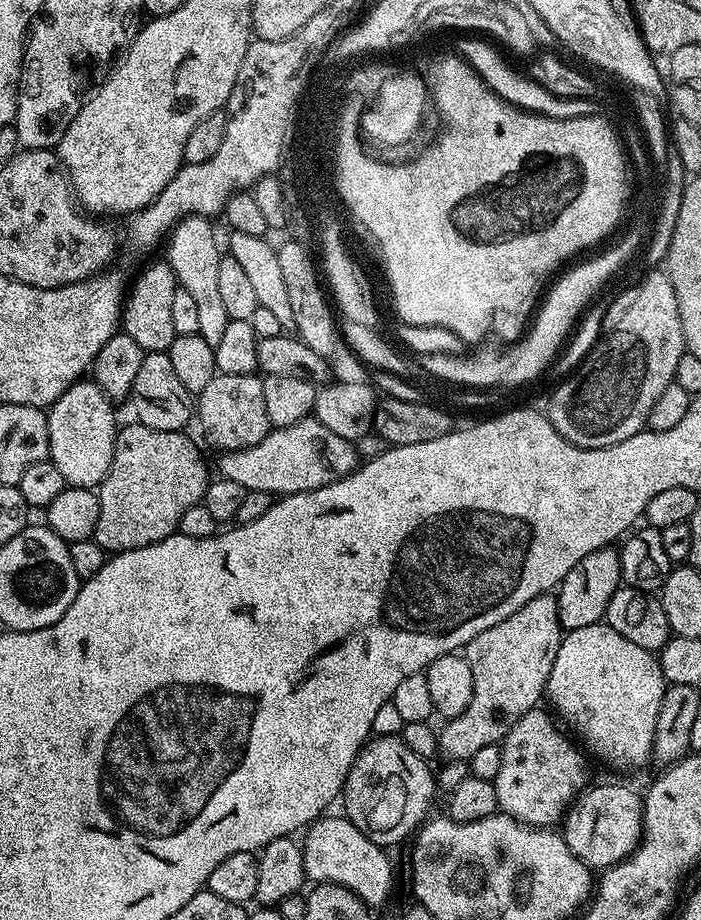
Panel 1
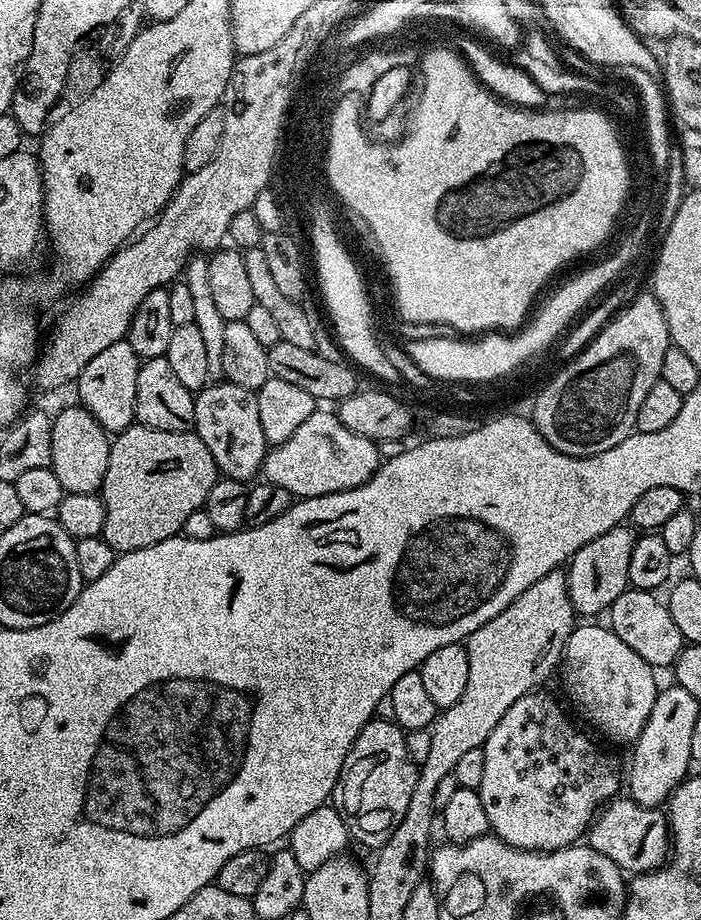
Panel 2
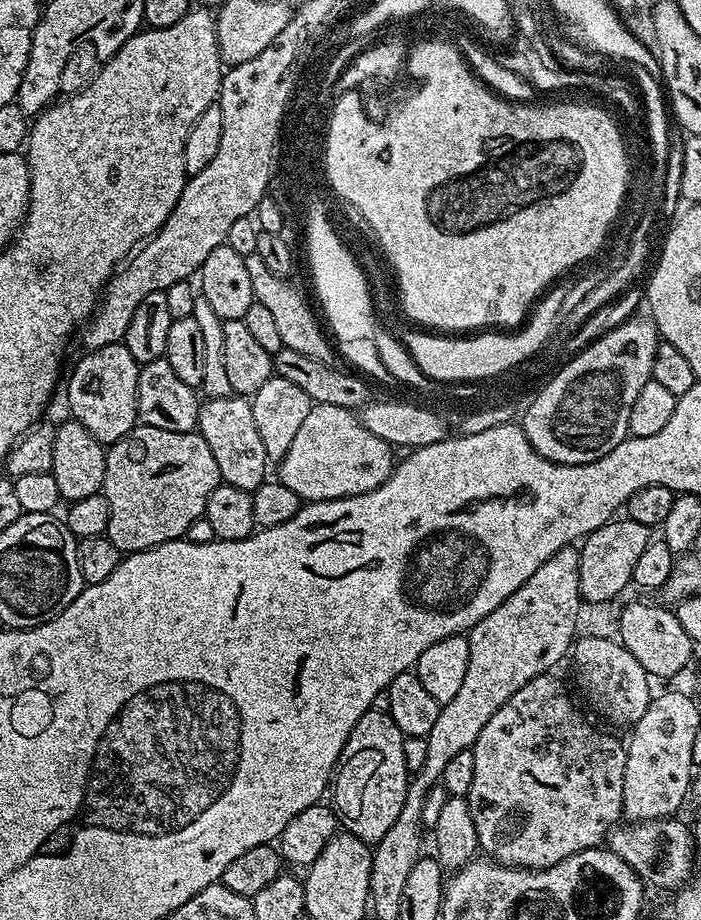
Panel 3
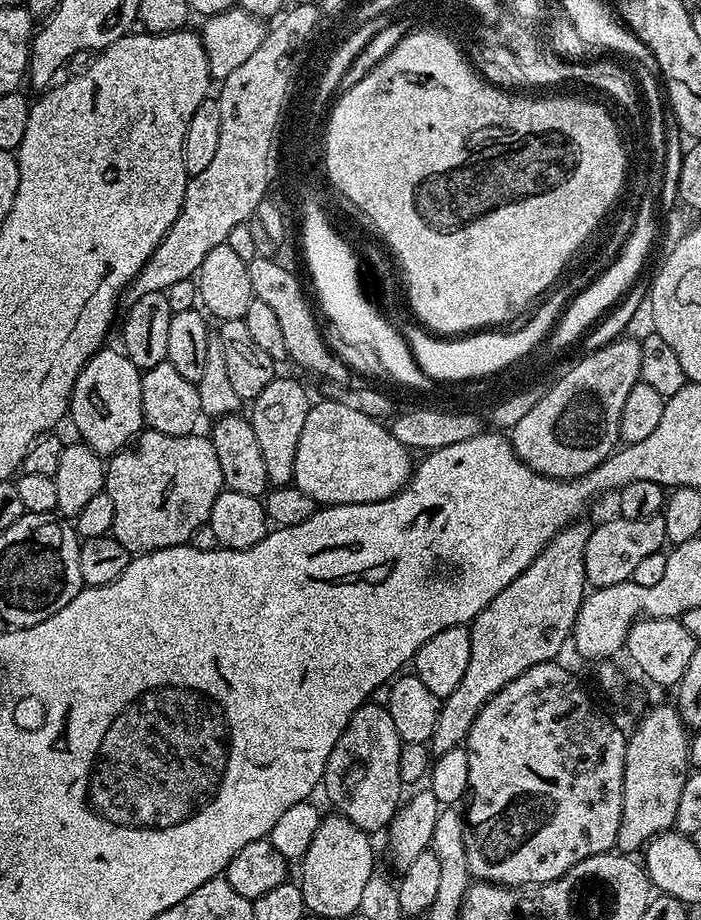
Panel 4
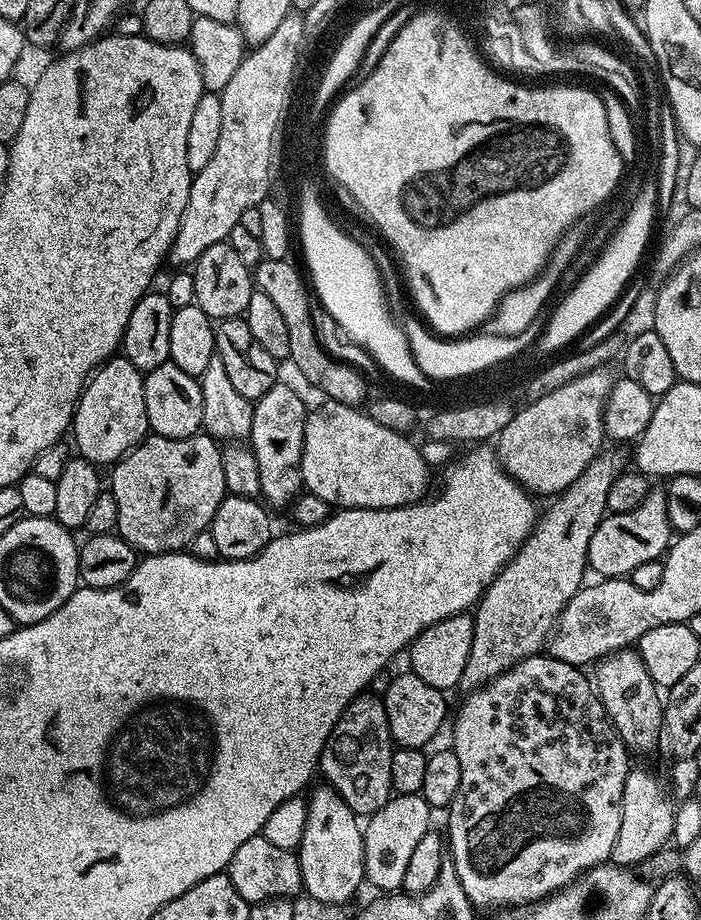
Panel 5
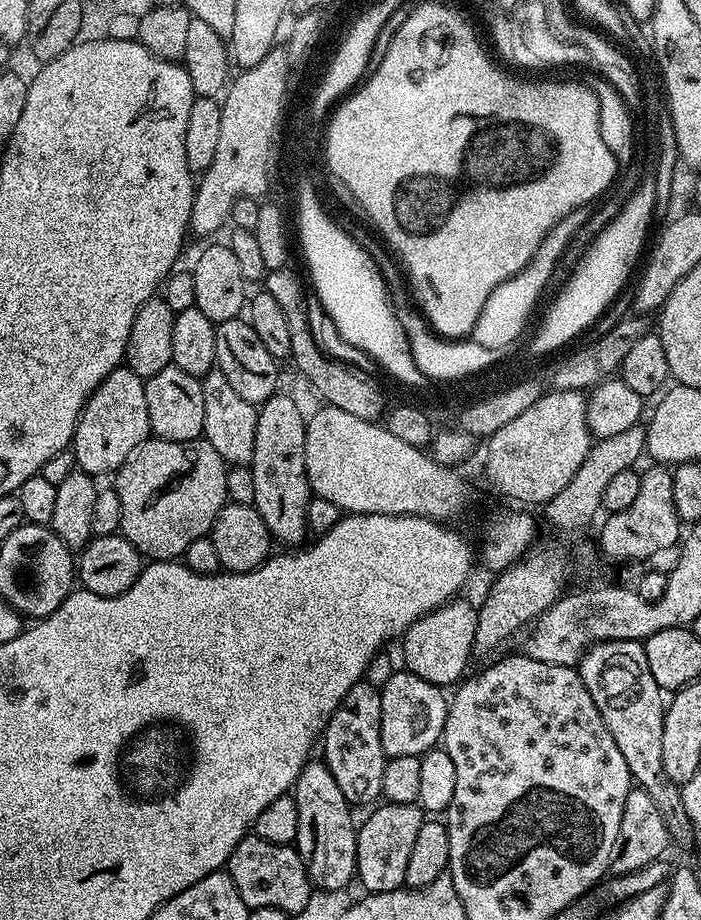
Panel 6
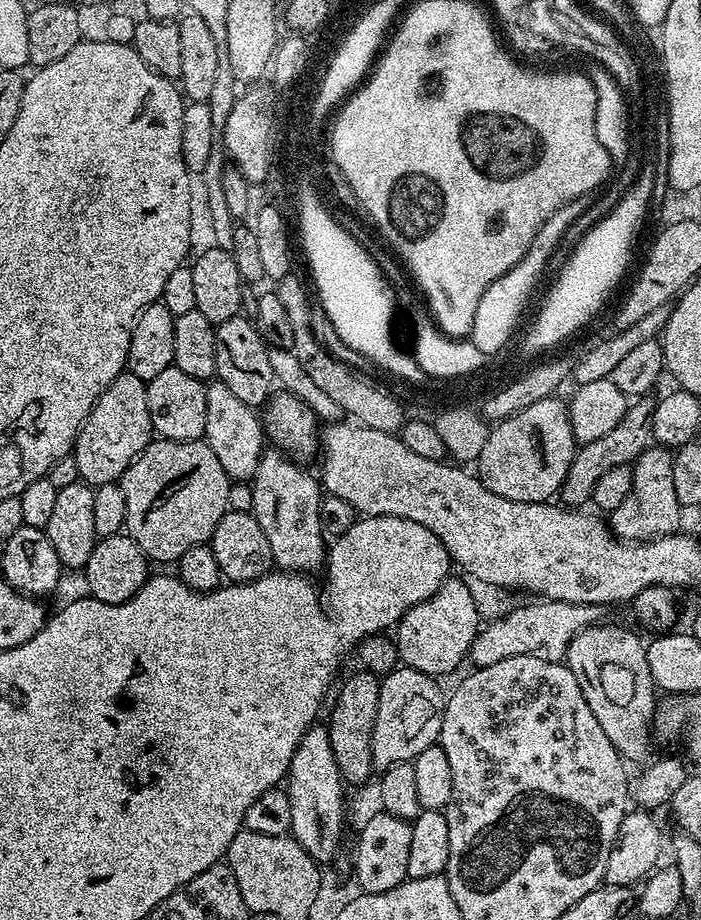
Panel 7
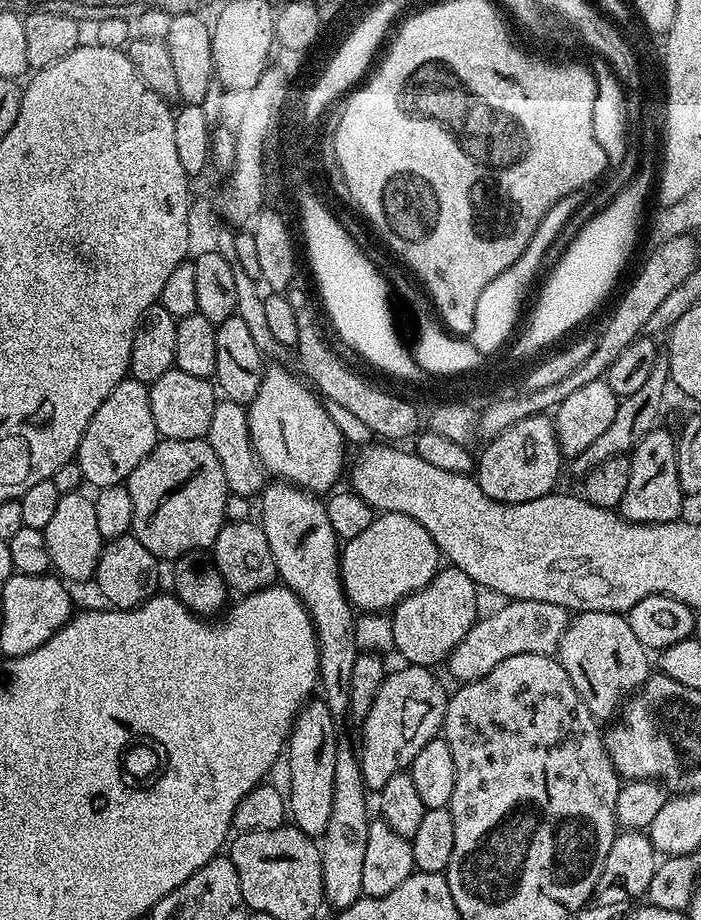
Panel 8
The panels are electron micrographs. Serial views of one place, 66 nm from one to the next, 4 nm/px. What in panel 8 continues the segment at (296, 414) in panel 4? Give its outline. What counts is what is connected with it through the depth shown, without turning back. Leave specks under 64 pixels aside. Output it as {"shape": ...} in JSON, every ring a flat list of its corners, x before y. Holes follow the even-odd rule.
{"shape":[[268,482,265,483,264,490,258,497,258,503,260,503,258,523,260,529,266,534,266,542,270,542,270,554,274,554,274,566,279,583,291,590,304,603,304,608,310,614,316,631,316,645,320,655,318,688,322,693,322,699,326,702,326,706,330,706,332,716,347,717,349,715,348,688,352,684,350,677,354,674,354,662,358,655,355,644,355,626,358,616,344,592,344,583,340,577,342,544,327,517,325,501,307,488,297,488,296,485,287,482]]}

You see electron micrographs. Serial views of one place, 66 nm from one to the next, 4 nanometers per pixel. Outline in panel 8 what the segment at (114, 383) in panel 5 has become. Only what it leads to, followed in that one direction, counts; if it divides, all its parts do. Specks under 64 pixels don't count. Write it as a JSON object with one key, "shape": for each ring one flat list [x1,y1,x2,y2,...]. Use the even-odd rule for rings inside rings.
{"shape":[[126,378,118,382,118,386,110,390,110,398,106,398,106,402,102,402,102,406,94,410,94,418,90,418,90,426,86,426,86,434,82,434,82,442,78,446,74,461,82,470,85,481,89,485,93,484,93,489,99,490,106,486,124,484,128,475,134,470,134,466,138,466,138,462,142,462,142,458,146,458,146,454,150,454,150,450,154,450,154,446,158,443,154,414,150,414,148,389,149,385]]}

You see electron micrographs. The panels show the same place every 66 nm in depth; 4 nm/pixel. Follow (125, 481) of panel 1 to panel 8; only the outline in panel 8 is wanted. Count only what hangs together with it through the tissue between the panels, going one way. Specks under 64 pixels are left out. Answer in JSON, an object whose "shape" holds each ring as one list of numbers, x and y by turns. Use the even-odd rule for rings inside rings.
{"shape":[[161,439,154,450,150,450,150,454,146,454,146,458,142,458,138,466,134,466,134,470,128,475,126,487,130,490,130,502,134,502,131,535,136,536,138,542,142,542,142,546,146,546,146,550,150,550,150,554,154,554,161,562,175,562,181,556,211,549,218,538,218,530,226,523,224,511,229,495,226,474,222,474,222,462,218,462,207,439]]}

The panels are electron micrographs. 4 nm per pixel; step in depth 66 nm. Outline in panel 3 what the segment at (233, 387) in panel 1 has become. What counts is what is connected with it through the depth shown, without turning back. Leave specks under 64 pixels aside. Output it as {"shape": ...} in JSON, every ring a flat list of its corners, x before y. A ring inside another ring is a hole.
{"shape":[[233,394,205,399,200,406,197,431,206,438,207,446,213,451,223,483,254,493,266,481,270,461,255,425,252,403,247,397]]}

